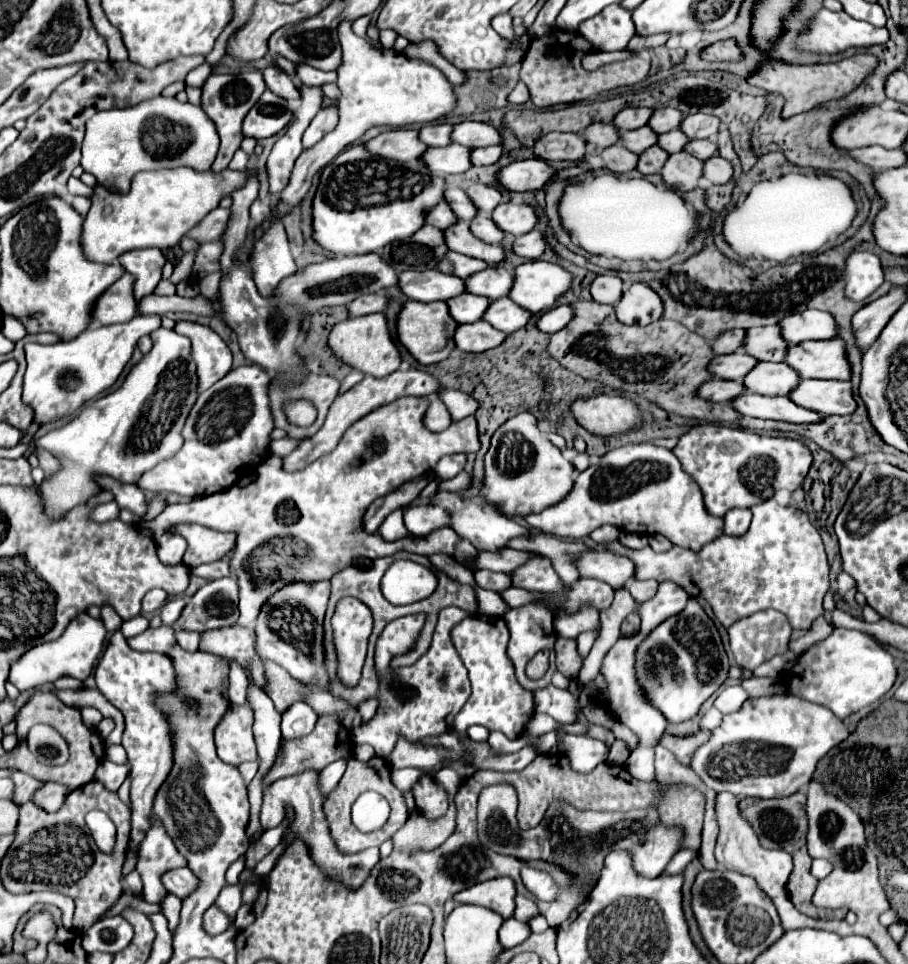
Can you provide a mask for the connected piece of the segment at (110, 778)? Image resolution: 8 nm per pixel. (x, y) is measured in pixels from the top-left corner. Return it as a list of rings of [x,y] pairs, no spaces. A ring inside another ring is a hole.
[[[102,760],[102,764],[96,768],[92,780],[98,780],[108,790],[114,790],[116,792],[120,788],[120,784],[124,782],[126,774],[128,774],[128,766],[126,764],[124,766],[118,766],[118,764],[110,762],[110,760]]]

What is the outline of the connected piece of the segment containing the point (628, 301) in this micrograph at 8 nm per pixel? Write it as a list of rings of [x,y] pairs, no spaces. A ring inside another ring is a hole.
[[[632,284],[616,306],[616,316],[624,324],[646,326],[650,322],[660,320],[662,316],[662,300],[648,284]]]

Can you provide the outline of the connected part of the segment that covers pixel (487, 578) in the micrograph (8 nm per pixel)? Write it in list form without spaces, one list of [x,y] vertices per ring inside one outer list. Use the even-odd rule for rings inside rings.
[[[474,572],[474,578],[478,582],[480,588],[486,588],[486,590],[496,590],[496,592],[502,592],[506,588],[510,588],[510,576],[508,574],[494,574],[494,572]]]

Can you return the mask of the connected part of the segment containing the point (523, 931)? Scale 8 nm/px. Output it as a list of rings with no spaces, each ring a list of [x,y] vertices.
[[[516,918],[506,920],[502,924],[502,928],[500,928],[500,942],[506,948],[522,944],[528,936],[530,936],[530,926],[524,924],[524,922],[520,922],[520,920],[516,920]]]

